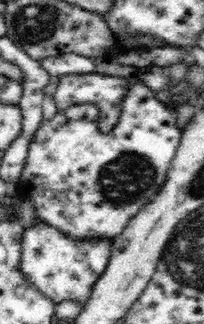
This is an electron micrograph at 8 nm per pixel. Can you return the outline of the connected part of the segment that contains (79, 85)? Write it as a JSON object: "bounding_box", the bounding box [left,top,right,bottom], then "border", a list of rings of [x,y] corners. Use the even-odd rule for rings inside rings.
{"bounding_box":[53,72,137,133],"border":[[[96,72],[57,76],[57,88],[53,94],[56,108],[62,112],[70,104],[96,103],[100,109],[99,130],[108,133],[117,122],[119,99],[131,81],[137,81],[135,76],[121,78]]]}

